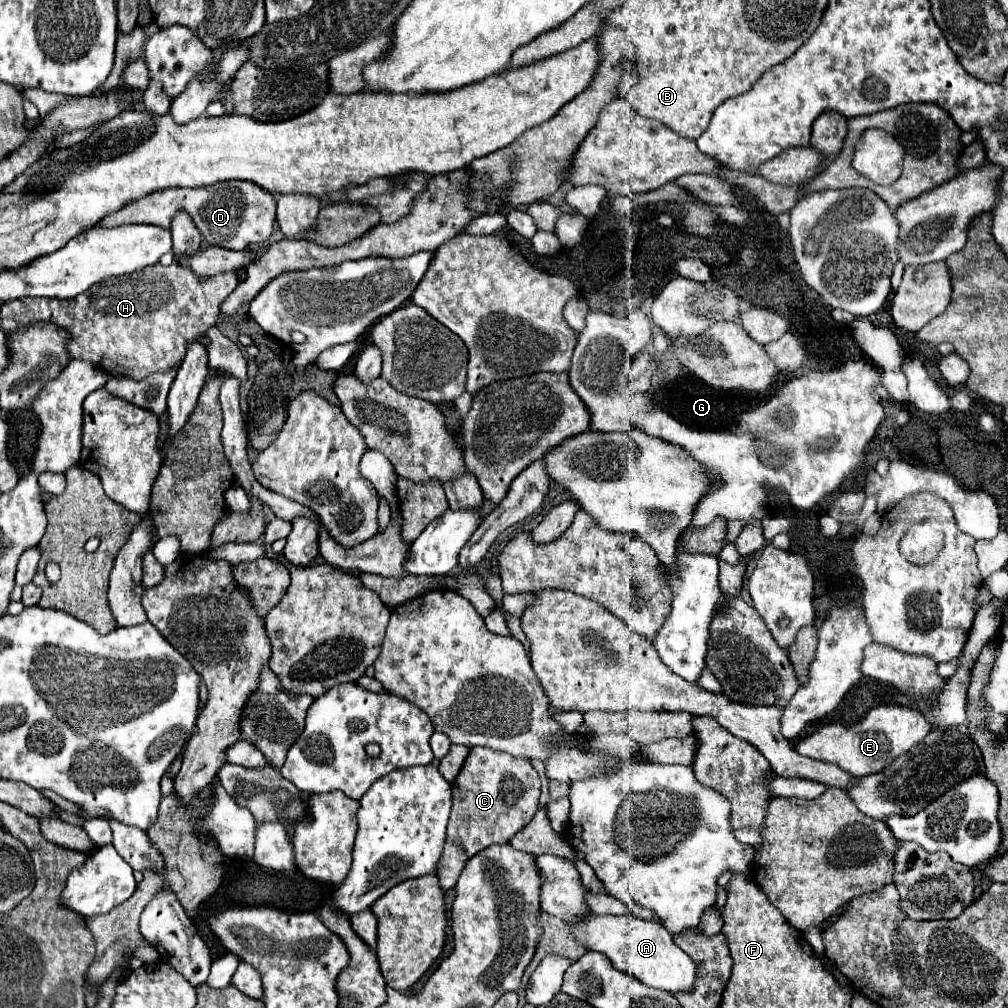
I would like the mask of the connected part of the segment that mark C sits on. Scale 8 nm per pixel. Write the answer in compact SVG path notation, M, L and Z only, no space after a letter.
M474 746L470 748L458 778L452 782L452 794L454 800L448 822L448 838L436 872L444 890L458 882L468 858L490 844L508 842L532 820L538 810L540 778L528 758L516 758L506 752Z

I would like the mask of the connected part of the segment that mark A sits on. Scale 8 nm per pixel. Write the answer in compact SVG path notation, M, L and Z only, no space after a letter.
M590 914L584 920L572 922L570 928L580 944L584 944L588 950L606 954L618 970L636 976L646 986L660 988L670 994L692 992L696 988L696 966L692 958L682 948L678 948L672 934L656 922L636 918L634 914L626 916Z

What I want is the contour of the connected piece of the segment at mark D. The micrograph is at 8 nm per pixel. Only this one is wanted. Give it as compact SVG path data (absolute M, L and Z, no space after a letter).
M242 180L218 182L204 188L164 188L138 198L136 202L124 204L114 214L108 214L98 222L100 228L112 228L120 224L154 224L170 228L170 222L178 210L186 210L200 234L212 246L222 246L228 250L244 250L248 244L266 242L276 224L276 198L260 186Z

